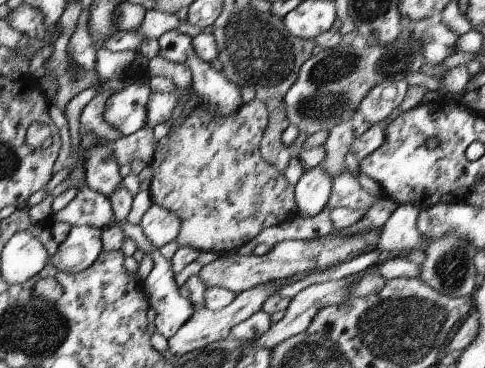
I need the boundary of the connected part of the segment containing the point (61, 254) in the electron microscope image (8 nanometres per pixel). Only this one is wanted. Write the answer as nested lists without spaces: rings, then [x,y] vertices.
[[[73,226],[67,238],[57,246],[57,252],[49,256],[49,262],[67,274],[79,274],[87,270],[103,252],[101,230],[91,226]]]

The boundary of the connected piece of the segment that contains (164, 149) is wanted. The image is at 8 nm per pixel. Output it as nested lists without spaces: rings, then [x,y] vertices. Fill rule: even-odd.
[[[255,96],[251,102],[243,104],[231,116],[209,116],[205,108],[193,108],[185,120],[177,126],[171,126],[169,134],[157,142],[157,150],[151,158],[151,202],[171,210],[181,220],[181,230],[175,242],[181,246],[191,246],[199,252],[219,252],[231,254],[237,252],[243,244],[253,240],[263,228],[277,226],[295,218],[295,188],[285,180],[275,166],[267,164],[261,154],[261,138],[269,122],[269,112],[265,104]]]

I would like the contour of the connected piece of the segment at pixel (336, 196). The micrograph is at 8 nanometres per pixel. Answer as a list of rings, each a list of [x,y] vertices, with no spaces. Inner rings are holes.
[[[343,172],[341,176],[337,176],[333,180],[333,186],[331,186],[331,196],[329,196],[329,202],[327,202],[327,208],[333,210],[333,208],[351,208],[351,210],[363,210],[363,208],[371,208],[379,198],[367,194],[359,184],[357,180],[353,178],[353,174],[347,174]]]

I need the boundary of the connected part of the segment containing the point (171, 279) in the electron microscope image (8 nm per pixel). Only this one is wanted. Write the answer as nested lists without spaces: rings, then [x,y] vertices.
[[[127,220],[125,222],[121,222],[119,224],[119,228],[121,228],[121,232],[125,234],[125,238],[127,240],[133,240],[135,244],[137,244],[137,250],[141,250],[147,258],[151,258],[151,262],[153,262],[153,268],[151,268],[151,272],[149,272],[149,276],[145,278],[145,282],[143,282],[143,292],[147,294],[147,300],[149,300],[149,308],[153,308],[155,310],[155,320],[153,320],[153,324],[155,324],[155,332],[157,334],[161,334],[165,340],[169,340],[191,316],[193,316],[193,306],[191,306],[191,300],[185,300],[185,298],[181,298],[179,294],[177,294],[177,290],[179,290],[179,286],[175,284],[175,276],[173,276],[173,272],[171,272],[171,262],[169,260],[165,260],[161,254],[159,254],[159,248],[155,248],[153,244],[149,244],[149,240],[147,240],[147,236],[143,234],[143,230],[141,230],[141,226],[137,224],[129,224]]]

